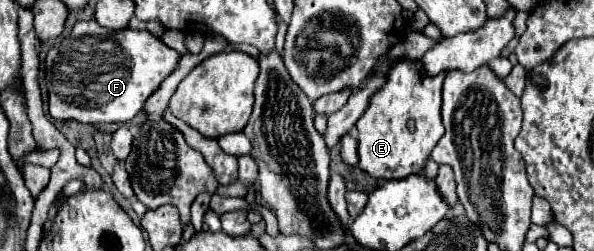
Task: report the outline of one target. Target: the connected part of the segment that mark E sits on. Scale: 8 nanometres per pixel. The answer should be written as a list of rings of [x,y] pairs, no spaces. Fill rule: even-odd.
[[[400,58],[396,60],[384,76],[384,86],[376,90],[370,98],[366,112],[356,122],[358,128],[358,154],[360,168],[372,178],[406,178],[424,168],[426,158],[444,134],[440,118],[442,102],[442,82],[444,74],[430,76],[424,74],[420,60]],[[414,120],[416,130],[410,132],[406,122]]]

